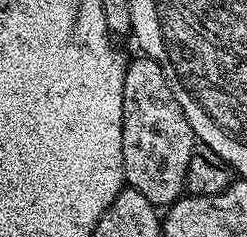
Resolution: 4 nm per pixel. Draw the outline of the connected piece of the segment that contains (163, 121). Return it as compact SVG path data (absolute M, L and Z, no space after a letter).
M137 56L125 67L123 76L123 168L128 189L143 192L147 200L158 208L168 208L186 193L187 164L195 145L193 129L179 104L175 92L167 84L167 76L153 58Z

